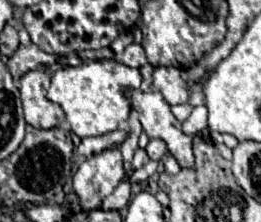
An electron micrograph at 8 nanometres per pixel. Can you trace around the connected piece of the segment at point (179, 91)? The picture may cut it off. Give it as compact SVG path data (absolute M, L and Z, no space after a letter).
M159 66L153 72L153 86L163 94L167 104L187 104L189 90L175 66Z

